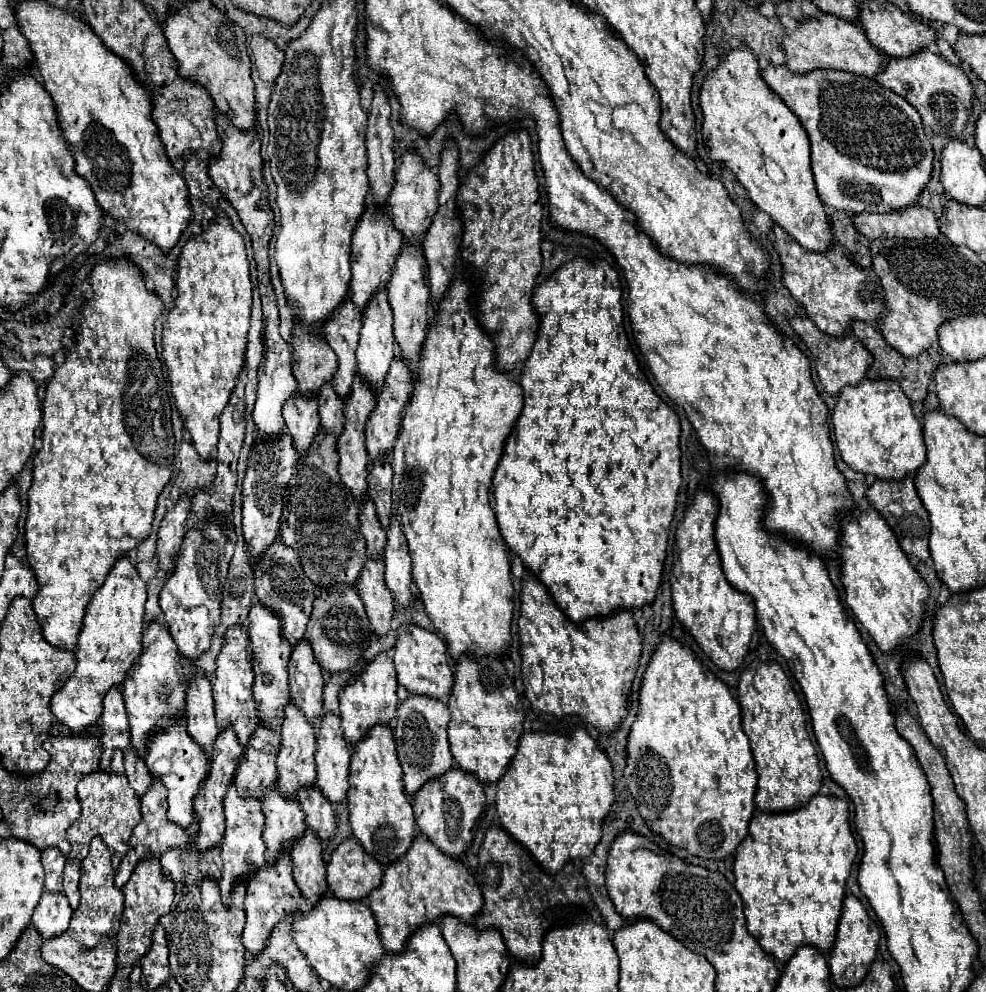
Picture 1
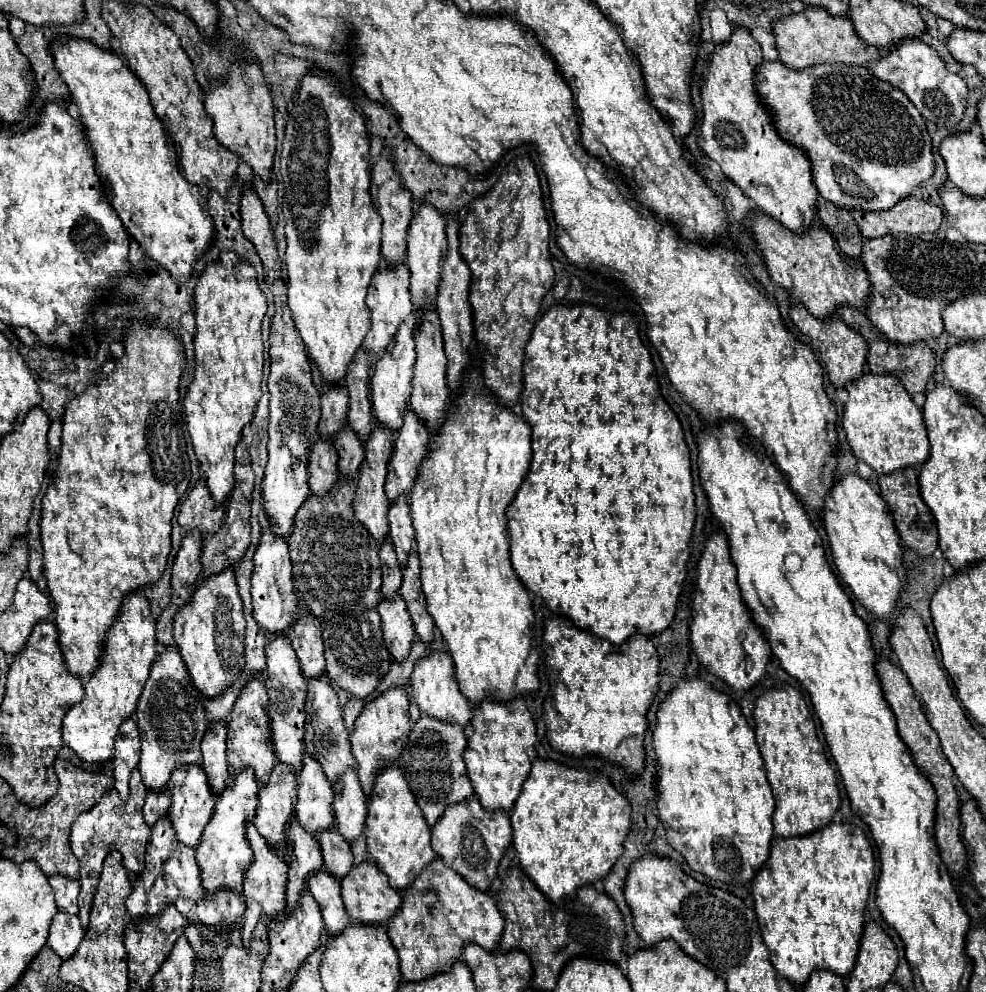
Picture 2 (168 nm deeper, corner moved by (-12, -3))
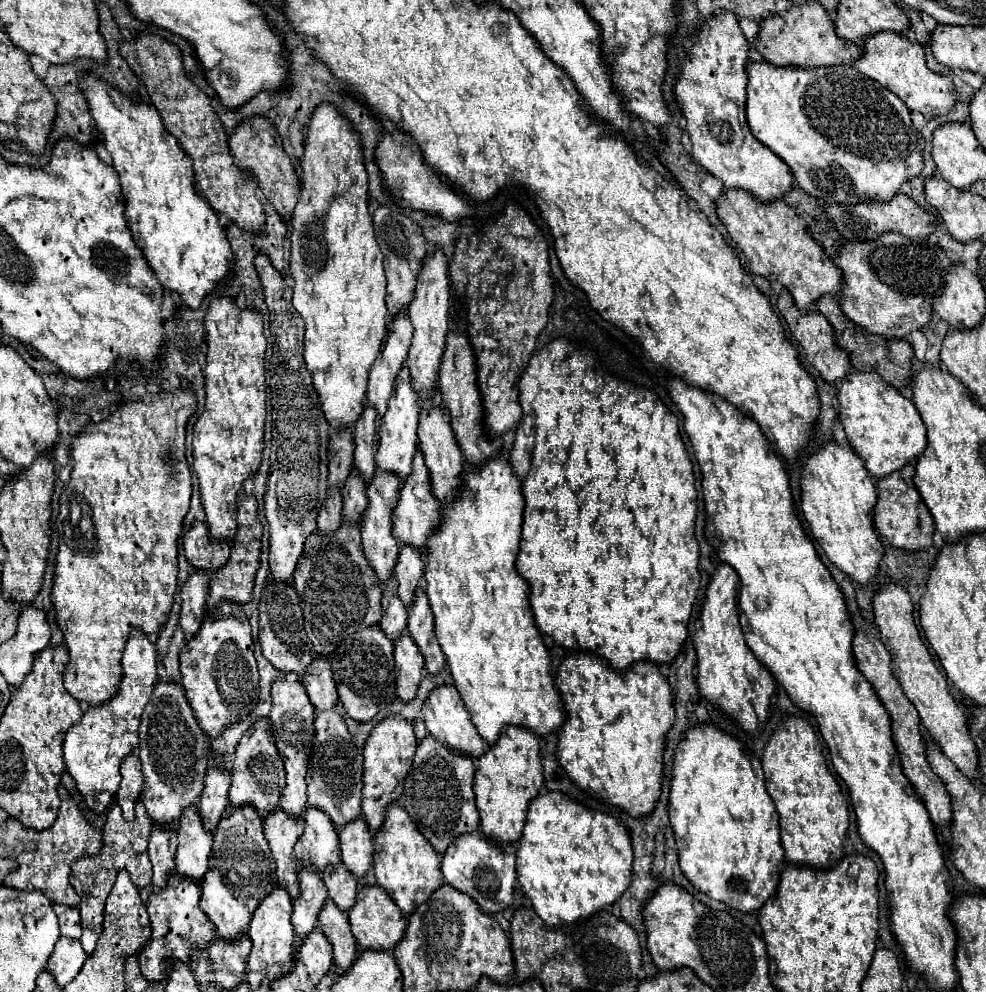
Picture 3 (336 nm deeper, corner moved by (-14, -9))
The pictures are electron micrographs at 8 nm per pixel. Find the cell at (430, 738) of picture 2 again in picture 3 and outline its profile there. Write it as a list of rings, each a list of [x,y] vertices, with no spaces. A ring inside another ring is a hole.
[[[426,735],[416,749],[412,769],[404,779],[402,805],[408,815],[416,821],[420,833],[432,843],[438,853],[444,853],[458,835],[476,831],[480,825],[480,815],[474,803],[474,761],[468,755],[456,753],[446,745],[438,743],[432,735]]]

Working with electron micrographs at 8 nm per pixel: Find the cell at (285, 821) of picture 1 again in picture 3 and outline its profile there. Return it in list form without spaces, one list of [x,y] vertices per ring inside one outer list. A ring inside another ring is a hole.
[[[304,867],[298,871],[300,879],[300,895],[294,899],[294,913],[292,913],[292,925],[296,927],[296,935],[304,937],[318,925],[318,913],[324,907],[324,901],[328,899],[326,885],[316,873],[314,867]]]

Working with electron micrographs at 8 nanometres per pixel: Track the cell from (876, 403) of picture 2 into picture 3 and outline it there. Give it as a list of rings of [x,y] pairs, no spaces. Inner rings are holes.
[[[850,371],[842,379],[838,403],[838,415],[844,425],[846,437],[856,455],[864,459],[864,465],[872,475],[886,477],[924,453],[926,427],[918,415],[918,409],[880,375]]]

